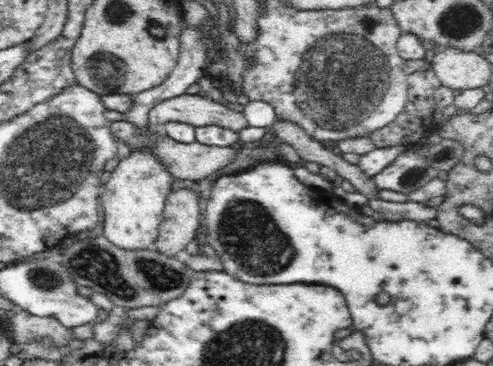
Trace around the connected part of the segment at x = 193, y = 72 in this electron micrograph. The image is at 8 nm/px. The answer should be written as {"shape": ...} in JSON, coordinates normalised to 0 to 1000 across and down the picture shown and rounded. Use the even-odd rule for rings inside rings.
{"shape":[[[377,68],[373,79],[367,79],[361,172],[351,189],[353,199],[345,199],[345,210],[323,235],[316,232],[308,243],[298,243],[268,260],[272,265],[272,287],[268,287],[268,298],[256,309],[260,311],[260,333],[272,336],[278,347],[302,347],[298,322],[302,298],[308,298],[312,287],[327,276],[377,257],[377,243],[381,243],[389,227],[402,224],[410,210],[414,161],[418,161],[414,158],[412,134],[414,120],[410,120],[410,109],[406,109],[396,68]]]}

